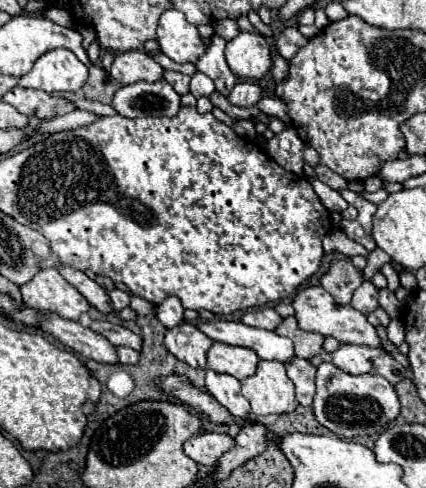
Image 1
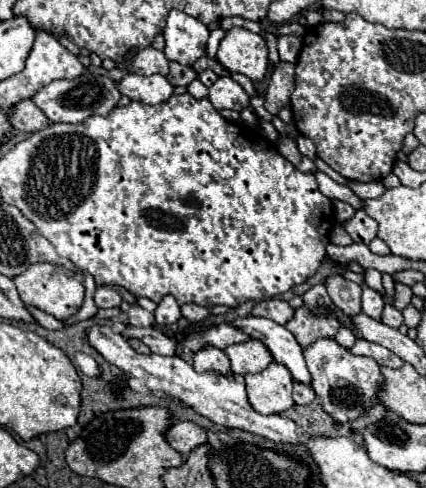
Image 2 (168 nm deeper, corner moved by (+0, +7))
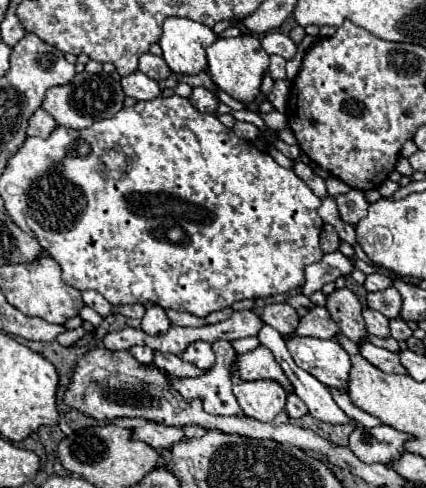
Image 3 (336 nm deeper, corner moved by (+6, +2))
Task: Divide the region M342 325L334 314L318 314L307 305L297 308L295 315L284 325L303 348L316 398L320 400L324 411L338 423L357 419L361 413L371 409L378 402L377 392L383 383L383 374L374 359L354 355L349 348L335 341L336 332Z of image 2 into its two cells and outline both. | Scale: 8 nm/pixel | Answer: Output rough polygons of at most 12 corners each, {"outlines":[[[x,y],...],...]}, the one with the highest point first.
{"outlines":[[[303,305],[284,326],[299,346],[335,338],[342,325],[334,314]],[[334,338],[303,355],[315,396],[334,422],[378,402],[383,383],[371,357]]]}

